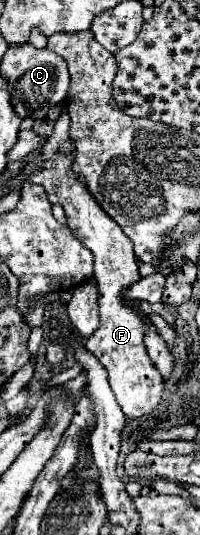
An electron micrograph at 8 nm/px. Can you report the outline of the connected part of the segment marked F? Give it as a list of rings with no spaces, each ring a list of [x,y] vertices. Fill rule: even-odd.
[[[55,154],[51,160],[43,164],[43,168],[35,176],[23,176],[29,182],[35,182],[45,188],[49,202],[63,206],[67,214],[67,224],[73,230],[73,234],[93,252],[95,256],[95,282],[97,282],[97,294],[99,294],[99,330],[95,330],[95,336],[91,336],[85,342],[85,348],[105,366],[109,374],[111,388],[115,392],[115,398],[129,418],[141,418],[147,416],[151,410],[157,408],[161,394],[163,394],[163,376],[151,362],[147,348],[143,344],[145,332],[147,332],[147,320],[139,314],[137,304],[125,298],[125,290],[129,290],[135,282],[141,280],[139,266],[135,262],[133,244],[127,240],[123,230],[113,222],[99,204],[91,198],[91,194],[83,188],[79,180],[75,180],[75,174],[71,174],[71,156]]]

